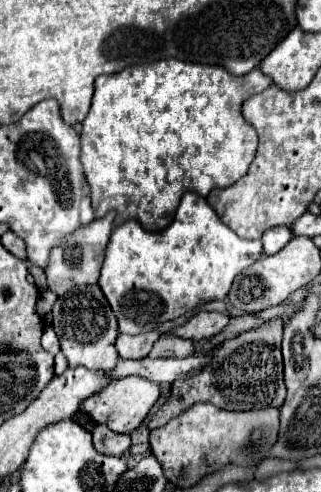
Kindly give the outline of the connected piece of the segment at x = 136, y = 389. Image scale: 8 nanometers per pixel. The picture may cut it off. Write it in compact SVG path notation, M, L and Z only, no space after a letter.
M124 377L110 383L106 391L98 391L98 395L86 399L86 403L82 403L82 411L88 413L96 423L102 423L116 433L132 433L148 415L150 407L156 403L158 397L160 397L160 387L156 383L142 377Z

